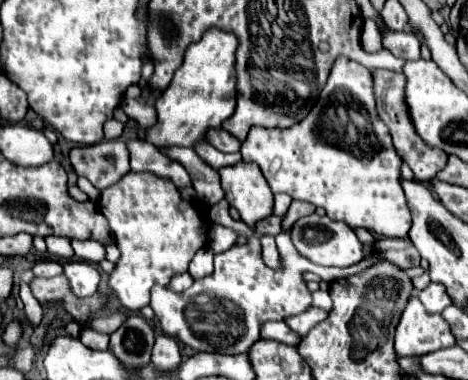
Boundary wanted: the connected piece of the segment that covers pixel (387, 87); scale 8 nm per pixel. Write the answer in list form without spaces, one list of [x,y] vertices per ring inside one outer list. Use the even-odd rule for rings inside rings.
[[[375,69],[373,79],[375,79],[377,113],[385,121],[385,125],[389,127],[399,157],[409,163],[417,181],[431,181],[437,175],[437,171],[441,171],[443,165],[447,163],[447,153],[443,153],[441,149],[427,147],[423,143],[423,139],[415,133],[415,129],[409,121],[409,115],[407,115],[407,105],[405,105],[405,75],[395,73],[395,71],[387,71],[387,69]]]

